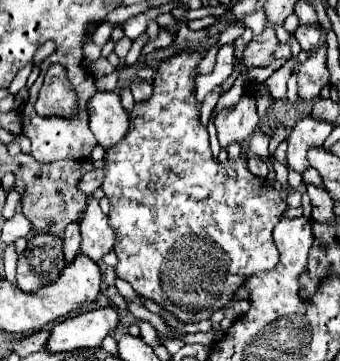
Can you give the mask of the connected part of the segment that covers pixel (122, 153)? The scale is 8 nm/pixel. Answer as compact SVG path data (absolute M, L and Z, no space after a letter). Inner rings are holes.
M184 52L180 56L174 56L170 60L164 60L158 68L158 74L154 78L154 94L152 98L146 102L146 104L136 104L134 110L132 110L132 126L126 134L126 138L122 142L118 142L118 146L112 146L106 150L106 176L104 176L104 182L102 182L102 190L104 194L108 196L110 200L110 214L108 214L108 220L112 222L116 234L118 234L118 242L116 242L116 256L118 256L118 266L116 266L116 274L118 278L126 280L132 284L132 288L156 302L162 310L170 312L176 320L180 320L182 324L188 324L188 322L200 322L200 320L210 320L210 310L222 310L226 304L230 304L230 300L234 298L236 290L244 284L246 278L250 278L252 274L256 272L262 272L262 270L272 270L278 260L280 260L280 254L276 250L276 244L274 244L274 238L272 238L272 230L274 226L280 222L282 218L282 212L288 208L286 206L286 200L282 198L282 194L272 186L268 184L268 180L262 180L262 178L256 178L248 166L246 166L246 156L242 156L240 160L232 162L232 160L226 160L226 162L218 162L216 158L212 158L212 152L210 152L210 142L208 142L208 130L200 124L200 114L196 110L196 104L194 104L194 68L198 64L198 60L202 58L204 52ZM178 306L184 306L184 308L192 308L196 312L178 312Z

